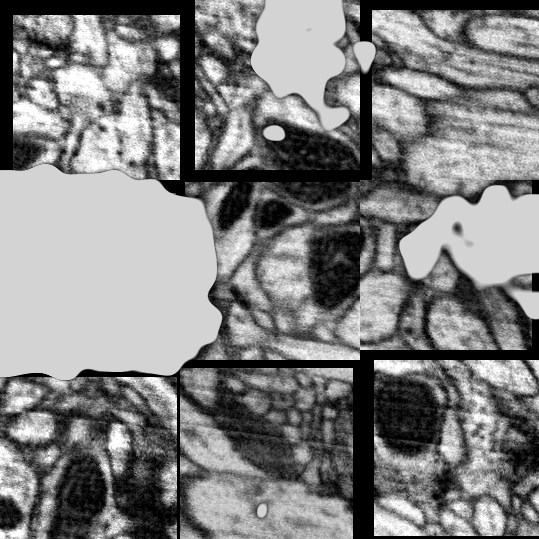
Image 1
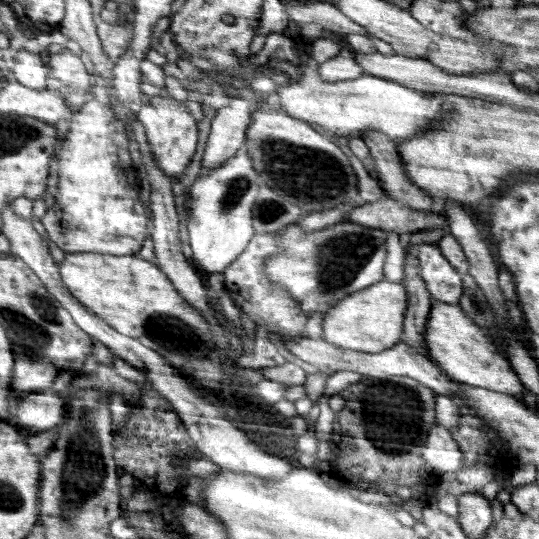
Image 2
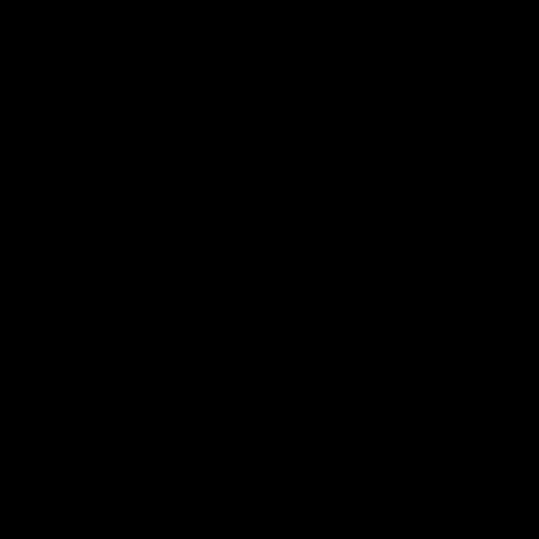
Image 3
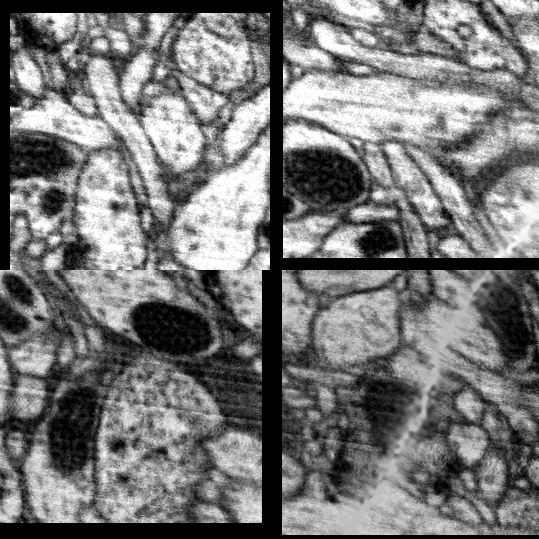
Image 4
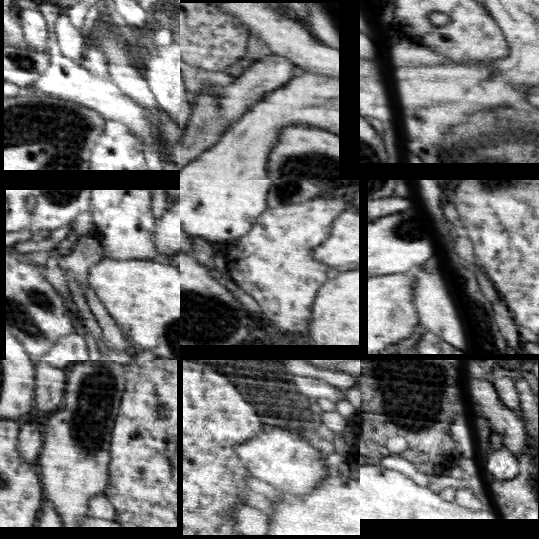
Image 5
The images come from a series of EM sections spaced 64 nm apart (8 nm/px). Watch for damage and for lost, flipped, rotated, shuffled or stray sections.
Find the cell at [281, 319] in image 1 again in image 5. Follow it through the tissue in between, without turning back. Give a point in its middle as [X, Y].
[395, 245]

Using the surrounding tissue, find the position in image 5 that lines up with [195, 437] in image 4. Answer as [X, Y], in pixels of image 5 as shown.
[220, 438]

